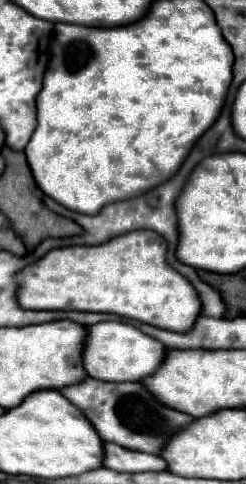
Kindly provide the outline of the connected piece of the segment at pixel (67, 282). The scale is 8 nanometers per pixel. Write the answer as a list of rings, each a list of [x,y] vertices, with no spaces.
[[[137,230],[111,238],[101,246],[63,246],[49,250],[17,276],[17,302],[25,310],[107,312],[185,332],[201,312],[195,288],[165,260],[167,244],[153,230]]]

